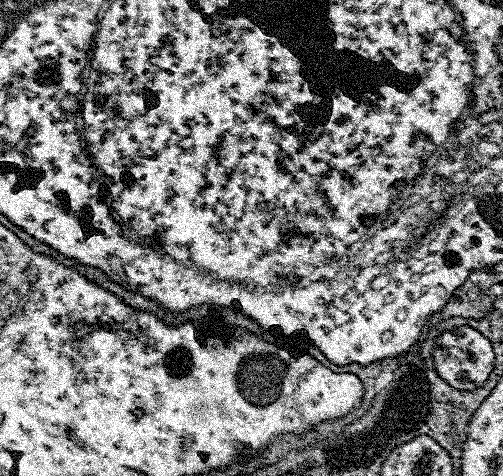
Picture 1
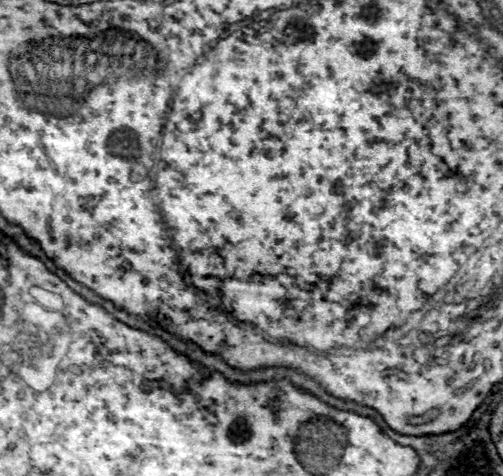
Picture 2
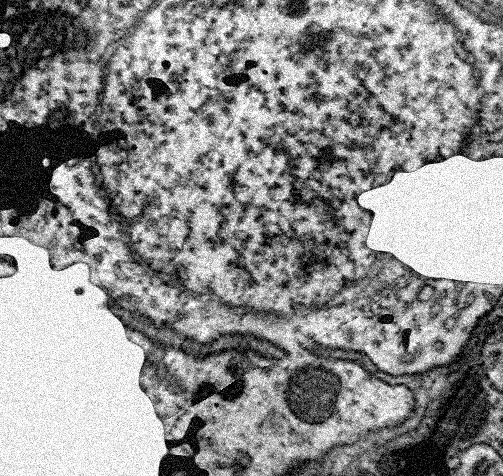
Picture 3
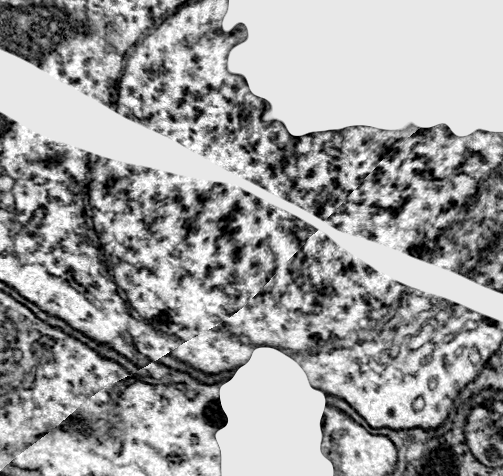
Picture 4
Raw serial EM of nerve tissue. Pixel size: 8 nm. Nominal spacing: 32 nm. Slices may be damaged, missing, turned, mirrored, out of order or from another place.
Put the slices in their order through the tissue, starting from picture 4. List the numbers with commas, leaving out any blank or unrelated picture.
4, 1, 3, 2

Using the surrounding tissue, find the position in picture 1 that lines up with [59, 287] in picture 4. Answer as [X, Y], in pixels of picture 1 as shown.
[48, 213]

